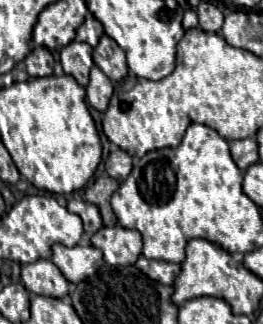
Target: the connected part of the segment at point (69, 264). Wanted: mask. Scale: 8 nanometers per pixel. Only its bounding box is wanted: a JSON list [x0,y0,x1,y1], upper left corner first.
[52,245,104,283]

